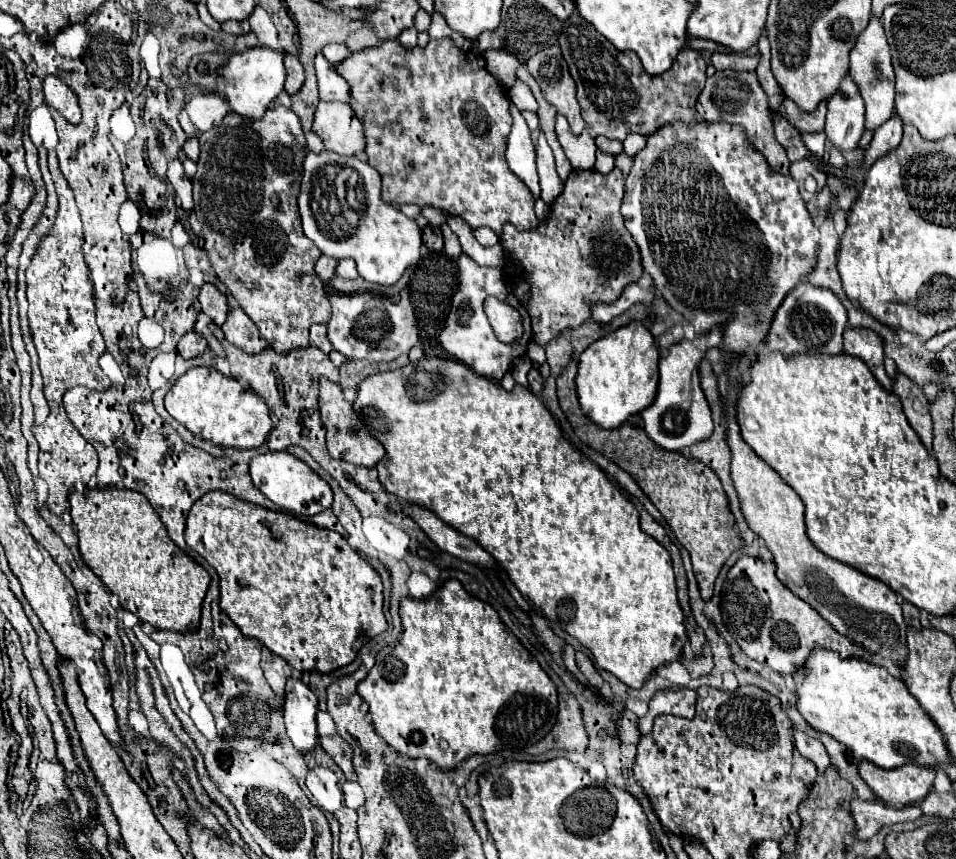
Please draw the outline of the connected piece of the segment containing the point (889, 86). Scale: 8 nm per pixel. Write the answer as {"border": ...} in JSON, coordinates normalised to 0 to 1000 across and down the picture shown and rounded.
{"border":[[[914,19],[900,37],[895,54],[889,61],[889,88],[897,98],[900,109],[906,119],[906,151],[921,149],[927,140],[931,140],[935,130],[935,79],[931,72],[931,54],[927,49],[925,33]]]}

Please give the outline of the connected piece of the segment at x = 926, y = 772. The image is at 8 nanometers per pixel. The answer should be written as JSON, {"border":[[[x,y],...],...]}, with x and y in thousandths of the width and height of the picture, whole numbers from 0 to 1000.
{"border":[[[908,885],[897,892],[900,903],[912,917],[912,922],[927,936],[952,938],[971,927],[977,910],[977,894],[964,894],[948,889],[944,894],[925,896]]]}

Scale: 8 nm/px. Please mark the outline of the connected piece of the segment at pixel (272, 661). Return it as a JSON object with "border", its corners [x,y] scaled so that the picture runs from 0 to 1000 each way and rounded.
{"border":[[[272,752],[272,757],[274,757],[274,780],[276,780],[276,787],[282,796],[282,801],[291,810],[297,810],[297,799],[299,799],[299,792],[303,789],[303,782],[305,782],[303,773],[297,766],[285,761],[278,752]]]}

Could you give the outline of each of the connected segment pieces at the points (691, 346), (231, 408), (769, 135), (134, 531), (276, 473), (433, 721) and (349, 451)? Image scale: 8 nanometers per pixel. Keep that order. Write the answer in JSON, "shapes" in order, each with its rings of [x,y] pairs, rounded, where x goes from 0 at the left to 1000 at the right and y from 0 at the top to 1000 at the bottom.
{"shapes":[[[[749,380],[747,384],[730,391],[728,396],[713,396],[711,400],[701,403],[697,412],[690,417],[690,447],[688,447],[686,466],[680,475],[676,475],[669,482],[676,494],[674,496],[676,505],[684,515],[688,515],[688,519],[697,524],[715,524],[745,505],[747,496],[745,496],[741,468],[732,452],[730,421],[734,419],[738,405],[753,400],[755,400],[755,384]]],[[[220,426],[199,428],[195,435],[190,435],[174,459],[174,477],[201,505],[232,522],[270,522],[278,515],[278,508],[285,501],[278,468],[264,454],[253,452],[247,440],[234,438]]],[[[753,81],[747,88],[738,93],[738,102],[734,105],[730,121],[730,133],[741,142],[764,142],[774,144],[782,151],[785,165],[801,182],[805,193],[814,198],[816,203],[824,203],[826,186],[822,182],[822,175],[810,158],[810,142],[808,142],[808,128],[801,114],[801,107],[797,105],[791,84],[772,84],[772,81]]],[[[100,568],[77,573],[71,582],[75,608],[84,626],[86,652],[109,678],[109,682],[123,694],[130,710],[136,710],[149,724],[157,724],[165,733],[203,736],[209,731],[209,710],[220,680],[220,668],[178,629],[174,612],[151,575],[132,568]]],[[[280,526],[266,531],[262,536],[262,554],[268,568],[274,575],[278,575],[278,580],[282,580],[297,596],[303,596],[312,603],[328,601],[347,589],[347,570],[343,561],[337,559],[324,542],[320,542],[316,536],[301,526]]],[[[471,673],[467,675],[460,687],[462,696],[458,692],[452,692],[450,696],[444,698],[435,698],[435,696],[423,696],[418,701],[418,719],[421,719],[421,740],[416,745],[416,750],[412,752],[412,766],[400,766],[393,768],[393,773],[389,775],[389,780],[385,782],[385,787],[374,794],[374,808],[379,810],[379,815],[387,822],[387,834],[391,841],[393,852],[418,878],[429,880],[429,882],[448,882],[454,889],[458,889],[462,896],[473,896],[477,889],[481,889],[483,885],[496,880],[496,878],[515,878],[521,873],[542,873],[548,868],[554,868],[563,861],[567,861],[579,845],[582,841],[582,829],[584,829],[584,808],[582,808],[582,799],[579,794],[573,789],[573,785],[567,780],[567,775],[563,773],[563,768],[544,750],[544,745],[527,729],[527,724],[523,722],[521,712],[510,703],[504,701],[496,694],[492,694],[485,682],[477,675]]],[[[335,440],[335,482],[337,482],[337,491],[343,501],[341,505],[341,522],[343,529],[347,533],[356,533],[362,536],[366,540],[374,540],[374,542],[383,542],[383,545],[391,545],[395,540],[395,536],[404,529],[402,519],[383,501],[383,496],[379,496],[379,489],[374,487],[374,482],[368,475],[368,468],[364,468],[358,459],[358,449],[351,445],[345,445],[343,440]]]]}

